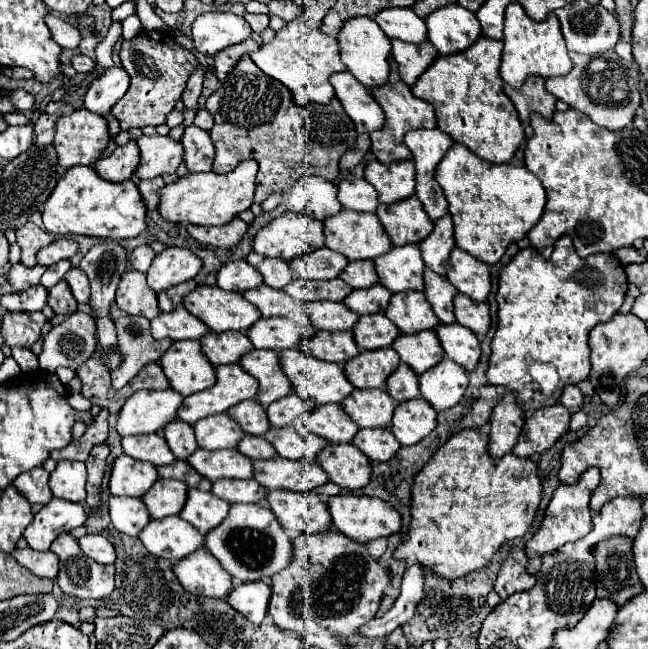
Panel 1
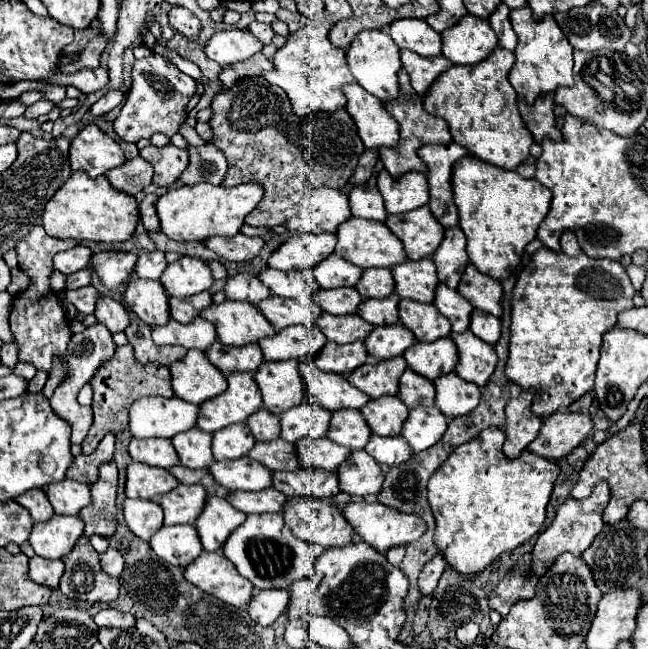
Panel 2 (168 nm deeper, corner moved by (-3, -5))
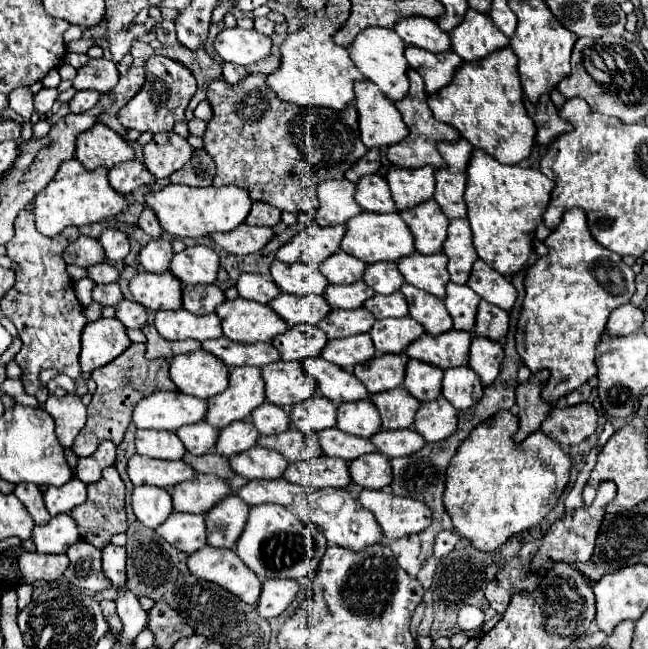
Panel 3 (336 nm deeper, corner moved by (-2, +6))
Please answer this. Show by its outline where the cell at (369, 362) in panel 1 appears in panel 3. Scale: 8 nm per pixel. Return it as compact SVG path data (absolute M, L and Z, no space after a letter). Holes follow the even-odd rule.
M404 352L400 354L378 354L368 362L354 366L354 376L368 388L370 394L384 392L398 388L404 380L404 368L406 368L408 356Z

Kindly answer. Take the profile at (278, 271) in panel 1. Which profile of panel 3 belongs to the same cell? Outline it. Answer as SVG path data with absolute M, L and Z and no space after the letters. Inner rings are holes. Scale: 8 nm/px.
M274 260L270 266L270 274L276 286L288 294L322 294L328 286L328 280L316 268L310 268L308 264L300 262L284 264L280 260Z

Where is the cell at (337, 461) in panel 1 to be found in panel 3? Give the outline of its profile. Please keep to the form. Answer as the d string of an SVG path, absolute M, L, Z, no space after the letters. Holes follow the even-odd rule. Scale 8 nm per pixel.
M372 452L364 454L348 464L350 478L354 484L368 490L382 490L392 480L392 468L384 454Z

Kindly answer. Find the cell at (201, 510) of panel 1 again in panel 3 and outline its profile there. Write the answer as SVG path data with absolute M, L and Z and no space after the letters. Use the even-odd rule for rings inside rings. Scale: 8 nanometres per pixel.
M228 494L220 504L210 508L206 518L206 532L210 546L234 548L234 542L244 530L250 506L244 504L236 494Z

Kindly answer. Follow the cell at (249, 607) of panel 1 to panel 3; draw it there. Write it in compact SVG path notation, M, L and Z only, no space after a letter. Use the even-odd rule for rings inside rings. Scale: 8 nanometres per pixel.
M264 580L256 610L262 618L274 618L286 610L300 586L296 580Z

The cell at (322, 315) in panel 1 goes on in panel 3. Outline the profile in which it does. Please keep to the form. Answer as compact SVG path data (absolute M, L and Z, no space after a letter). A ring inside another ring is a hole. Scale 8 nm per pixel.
M332 308L324 320L320 320L320 328L326 332L328 338L344 338L352 334L368 332L374 324L374 316L366 308L354 310L336 310Z

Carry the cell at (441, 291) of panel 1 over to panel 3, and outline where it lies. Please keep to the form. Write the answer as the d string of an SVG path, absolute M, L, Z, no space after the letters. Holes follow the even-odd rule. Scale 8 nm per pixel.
M450 282L446 286L446 310L450 312L452 320L454 320L454 328L456 330L466 330L470 332L474 328L474 318L476 318L476 308L478 308L480 296L470 290L468 286L460 286Z

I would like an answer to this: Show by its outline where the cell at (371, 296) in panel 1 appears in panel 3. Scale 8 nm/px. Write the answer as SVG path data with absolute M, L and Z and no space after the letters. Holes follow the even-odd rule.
M400 290L386 296L374 294L370 300L364 302L364 308L368 308L376 318L402 318L408 314L408 306Z

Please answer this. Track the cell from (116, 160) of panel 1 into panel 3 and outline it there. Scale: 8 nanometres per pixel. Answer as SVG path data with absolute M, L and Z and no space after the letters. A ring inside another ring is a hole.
M126 160L116 164L116 168L108 170L108 180L116 192L128 194L140 186L152 184L154 176L148 172L148 168L140 160Z

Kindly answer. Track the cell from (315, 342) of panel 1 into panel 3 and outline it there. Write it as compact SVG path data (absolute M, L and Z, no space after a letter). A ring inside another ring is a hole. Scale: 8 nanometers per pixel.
M362 334L362 336L348 336L344 340L328 340L320 356L332 364L352 370L352 366L374 358L374 354L376 354L376 348L370 336Z

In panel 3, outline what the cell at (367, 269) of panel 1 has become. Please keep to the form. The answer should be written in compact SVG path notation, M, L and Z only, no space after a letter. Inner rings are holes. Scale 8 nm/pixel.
M368 264L364 270L364 282L378 294L392 294L402 286L404 278L396 264Z

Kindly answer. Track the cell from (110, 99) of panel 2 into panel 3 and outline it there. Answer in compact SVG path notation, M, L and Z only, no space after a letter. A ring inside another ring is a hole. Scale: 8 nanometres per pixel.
M82 90L82 92L76 92L76 96L70 100L70 110L80 114L80 112L86 112L90 108L94 108L98 102L100 102L102 94L100 92L92 92L92 90Z

